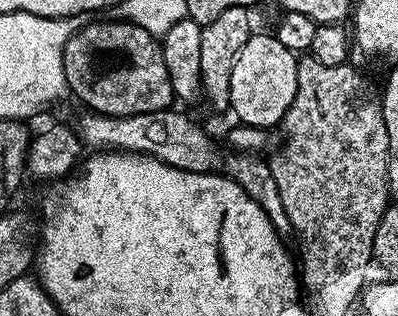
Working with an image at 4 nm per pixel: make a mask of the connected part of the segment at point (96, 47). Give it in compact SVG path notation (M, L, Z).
M94 21L83 24L68 39L64 47L64 75L66 88L75 93L87 106L87 110L103 113L109 117L127 117L128 115L144 115L148 111L169 109L176 98L172 91L172 83L168 79L168 67L164 67L164 55L159 38L148 35L144 27L136 27L127 21Z

